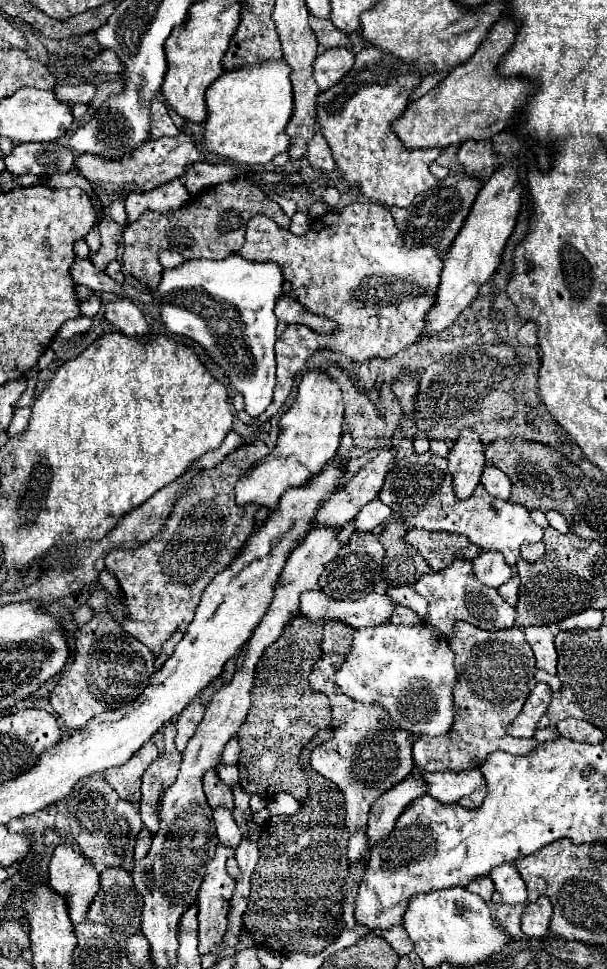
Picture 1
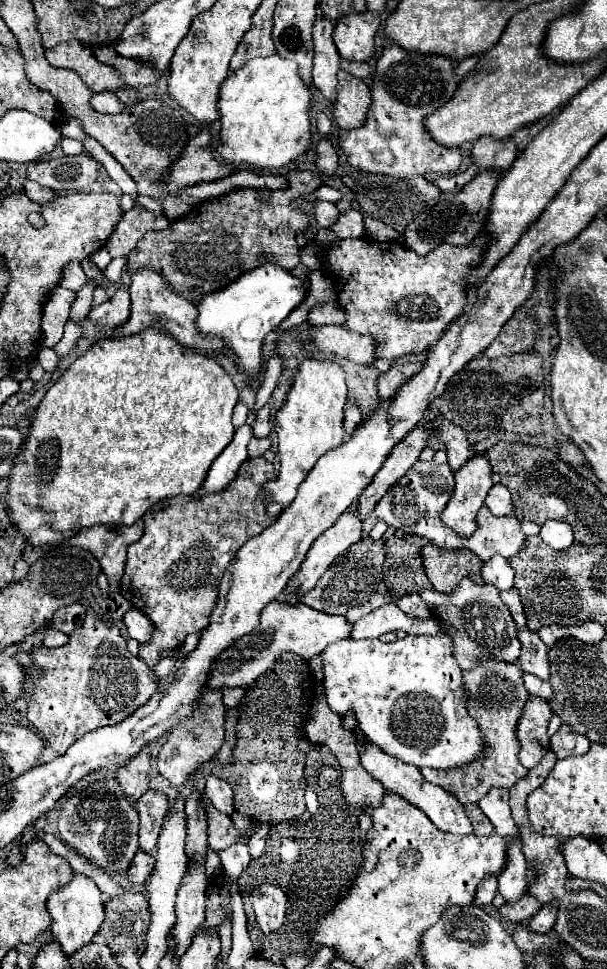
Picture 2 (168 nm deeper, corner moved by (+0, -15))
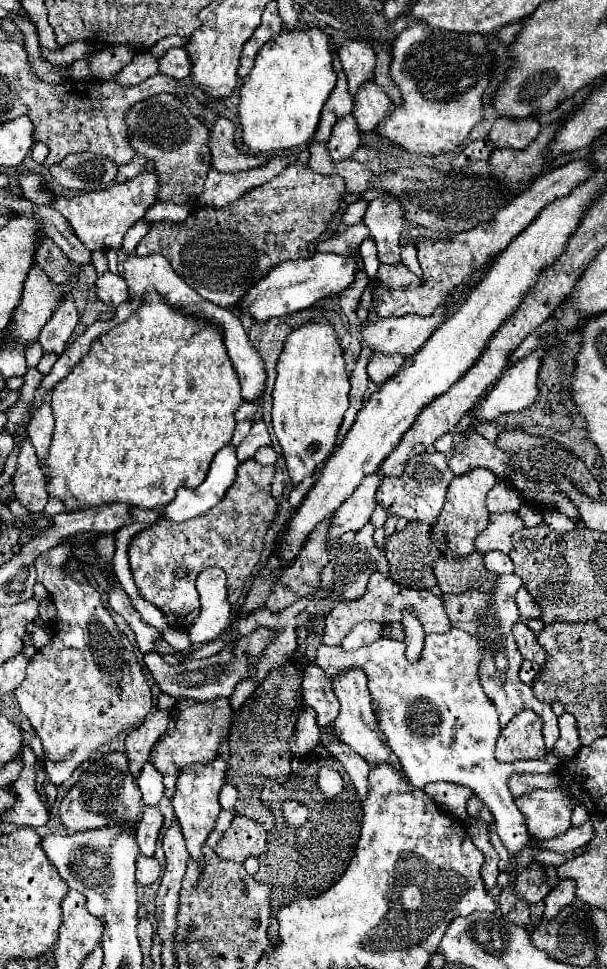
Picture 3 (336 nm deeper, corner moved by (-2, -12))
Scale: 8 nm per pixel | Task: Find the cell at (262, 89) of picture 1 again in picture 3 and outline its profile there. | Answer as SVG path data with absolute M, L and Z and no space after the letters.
M308 24L300 32L280 32L260 48L252 72L242 80L238 104L242 142L250 154L280 154L312 142L320 110L336 84L328 46L326 30Z

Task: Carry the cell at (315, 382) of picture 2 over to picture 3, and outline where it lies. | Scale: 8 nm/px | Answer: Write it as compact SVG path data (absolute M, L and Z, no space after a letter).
M316 320L294 330L278 360L278 378L274 386L272 426L282 446L292 486L312 476L336 446L342 416L348 410L350 380L344 368L344 352L328 320Z

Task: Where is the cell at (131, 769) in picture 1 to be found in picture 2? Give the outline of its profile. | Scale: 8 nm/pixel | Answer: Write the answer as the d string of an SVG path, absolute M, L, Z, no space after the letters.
M142 747L142 751L134 759L130 759L130 763L116 769L116 777L132 803L136 803L138 797L150 789L148 769L150 769L150 749L148 747Z

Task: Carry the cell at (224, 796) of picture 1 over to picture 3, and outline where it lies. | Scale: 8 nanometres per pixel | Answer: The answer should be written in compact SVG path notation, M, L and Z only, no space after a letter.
M236 816L230 828L222 834L214 852L220 858L242 864L248 856L262 856L268 850L268 832L262 822Z

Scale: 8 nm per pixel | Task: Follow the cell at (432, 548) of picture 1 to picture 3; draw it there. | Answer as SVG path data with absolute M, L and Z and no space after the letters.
M478 552L460 556L460 560L448 560L448 556L440 556L434 562L434 574L440 590L446 594L460 594L472 588L480 592L492 592L498 578L494 572L484 568L484 560Z

